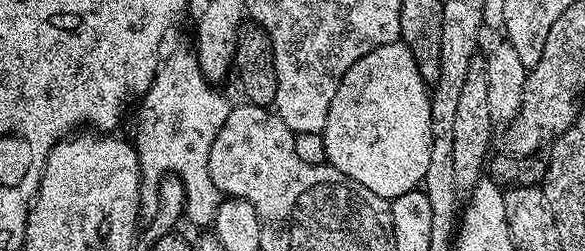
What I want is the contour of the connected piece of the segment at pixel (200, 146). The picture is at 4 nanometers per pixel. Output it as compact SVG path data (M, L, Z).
M178 51L161 60L152 85L142 96L138 107L138 124L134 127L132 144L140 165L140 193L138 213L142 217L153 216L158 210L158 186L167 174L166 163L178 163L186 167L190 155L205 157L216 141L216 133L226 120L232 103L218 92L219 88L204 77L197 54Z

